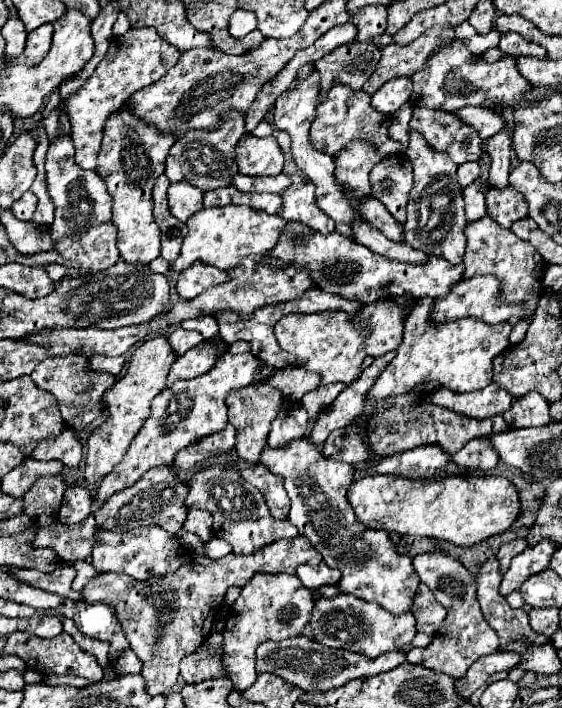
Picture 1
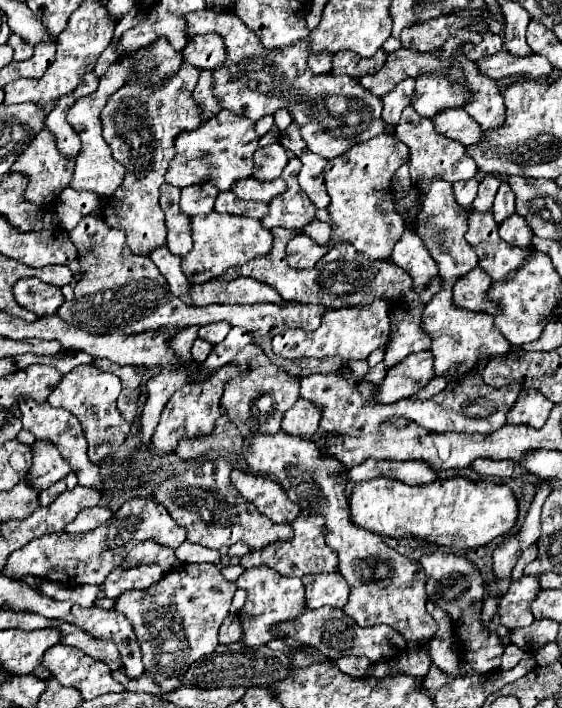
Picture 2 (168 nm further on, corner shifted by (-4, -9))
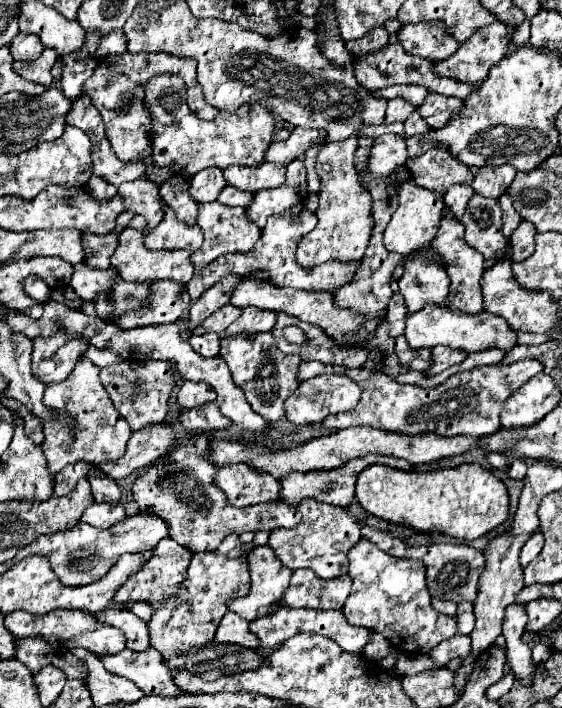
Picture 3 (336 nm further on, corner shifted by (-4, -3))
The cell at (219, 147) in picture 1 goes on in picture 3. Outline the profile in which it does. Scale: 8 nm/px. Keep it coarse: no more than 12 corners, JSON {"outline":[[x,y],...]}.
{"outline":[[154,76],[146,108],[156,166],[192,178],[260,166],[276,118],[260,104],[210,122],[178,76]]}

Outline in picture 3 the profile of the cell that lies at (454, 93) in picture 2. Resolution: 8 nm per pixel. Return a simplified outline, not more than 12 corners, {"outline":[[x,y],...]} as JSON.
{"outline":[[402,84],[378,90],[378,96],[404,98],[414,108],[424,104],[428,88]]}

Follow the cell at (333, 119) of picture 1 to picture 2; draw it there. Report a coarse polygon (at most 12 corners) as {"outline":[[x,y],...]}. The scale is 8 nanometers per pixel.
{"outline":[[232,12],[186,14],[224,40],[212,92],[256,122],[286,108],[326,160],[384,132],[382,98],[310,72],[310,38],[266,50]]}

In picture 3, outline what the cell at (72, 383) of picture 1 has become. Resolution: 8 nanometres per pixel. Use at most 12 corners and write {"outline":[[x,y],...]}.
{"outline":[[90,360],[46,386],[44,404],[76,418],[44,424],[52,476],[80,460],[118,460],[132,434]]}

